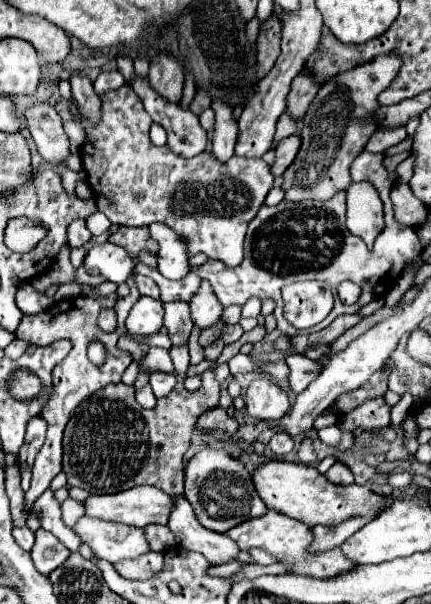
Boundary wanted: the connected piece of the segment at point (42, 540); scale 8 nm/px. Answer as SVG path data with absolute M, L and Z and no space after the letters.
M38 529L36 543L34 543L30 555L32 555L36 569L44 575L50 575L56 567L60 567L68 559L70 551L66 549L66 545L62 541L58 541L58 537L54 537L52 533L48 533L44 529Z

